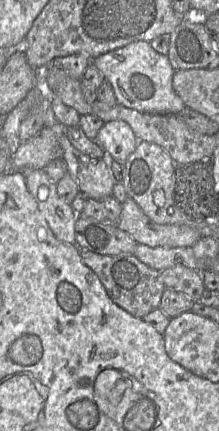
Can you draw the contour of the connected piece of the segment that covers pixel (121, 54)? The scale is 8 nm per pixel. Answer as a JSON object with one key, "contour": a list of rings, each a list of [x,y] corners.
{"contour":[[[136,41],[91,61],[112,85],[117,104],[153,114],[179,114],[187,108],[172,85],[173,69],[167,55],[156,52],[147,41]]]}

